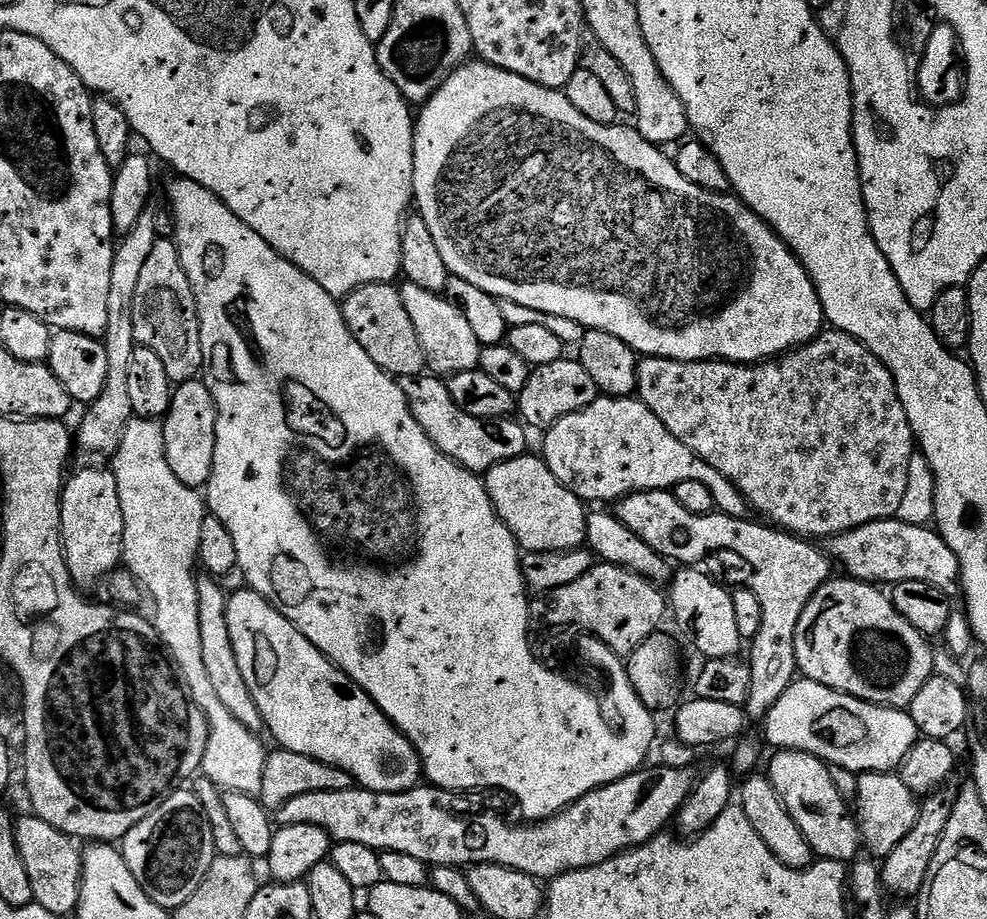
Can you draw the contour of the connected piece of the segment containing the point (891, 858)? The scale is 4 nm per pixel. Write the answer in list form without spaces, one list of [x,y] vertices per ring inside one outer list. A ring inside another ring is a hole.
[[[941,786],[923,797],[918,822],[914,822],[914,830],[910,830],[910,834],[906,834],[906,838],[902,838],[902,842],[898,842],[898,846],[894,846],[894,850],[890,850],[890,854],[883,857],[881,876],[884,879],[884,887],[893,897],[896,895],[900,896],[896,898],[912,898],[908,896],[916,896],[919,892],[921,895],[925,891],[931,859],[934,858],[942,834],[949,825],[950,814],[954,811],[954,804],[960,792],[959,787],[948,787]]]

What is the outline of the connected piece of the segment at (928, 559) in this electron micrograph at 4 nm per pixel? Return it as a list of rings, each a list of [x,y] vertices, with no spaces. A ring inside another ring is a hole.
[[[899,518],[875,520],[866,526],[858,526],[854,530],[846,530],[842,534],[831,537],[827,541],[826,548],[831,559],[839,567],[841,564],[848,571],[845,573],[853,580],[863,580],[877,586],[891,586],[898,582],[930,582],[930,586],[938,586],[938,590],[942,590],[949,598],[955,597],[955,592],[957,595],[961,591],[958,558],[954,550],[946,546],[946,542],[932,526],[907,524]]]

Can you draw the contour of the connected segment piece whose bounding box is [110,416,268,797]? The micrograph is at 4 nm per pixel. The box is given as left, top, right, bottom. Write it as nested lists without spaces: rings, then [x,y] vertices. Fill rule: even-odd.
[[[133,417],[123,432],[122,442],[116,448],[110,463],[110,471],[118,484],[118,498],[122,507],[123,518],[123,554],[121,556],[126,571],[140,583],[145,593],[152,595],[152,604],[156,607],[154,623],[160,640],[168,650],[168,655],[176,663],[182,674],[194,702],[204,711],[208,719],[208,741],[206,754],[200,767],[202,774],[210,778],[217,788],[224,792],[238,792],[247,796],[259,797],[262,790],[262,770],[266,770],[268,752],[259,735],[234,718],[213,689],[209,675],[206,674],[205,661],[202,659],[201,629],[198,626],[198,559],[199,535],[202,523],[208,515],[205,497],[194,488],[186,486],[174,475],[165,454],[165,434],[161,421]]]

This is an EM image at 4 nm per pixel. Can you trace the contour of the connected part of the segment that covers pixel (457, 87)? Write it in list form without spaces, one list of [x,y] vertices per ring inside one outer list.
[[[476,58],[471,62],[465,62],[446,78],[446,82],[428,99],[427,104],[419,109],[414,120],[416,133],[414,134],[414,182],[412,190],[414,193],[414,204],[418,214],[430,226],[430,234],[434,234],[434,243],[442,253],[449,273],[452,276],[462,278],[470,282],[470,286],[478,286],[478,290],[486,290],[486,294],[496,297],[503,302],[518,302],[518,306],[530,306],[530,310],[542,310],[542,314],[558,314],[562,318],[570,318],[578,322],[585,330],[602,330],[606,334],[614,334],[614,338],[622,338],[626,346],[630,346],[641,357],[657,356],[658,358],[670,358],[682,362],[694,362],[695,360],[726,360],[729,364],[758,364],[767,361],[769,358],[779,358],[786,352],[793,351],[810,343],[820,335],[825,327],[826,321],[822,302],[818,298],[818,290],[810,278],[808,271],[802,266],[802,262],[785,245],[784,240],[765,220],[760,220],[758,214],[754,214],[735,195],[723,192],[703,192],[694,182],[686,182],[682,174],[677,170],[675,163],[664,157],[663,151],[657,145],[651,144],[641,132],[635,127],[620,128],[619,123],[599,124],[590,122],[583,114],[578,114],[574,106],[564,97],[563,91],[554,88],[543,88],[541,84],[530,82],[513,72],[502,70],[493,64],[486,64],[483,60]]]

